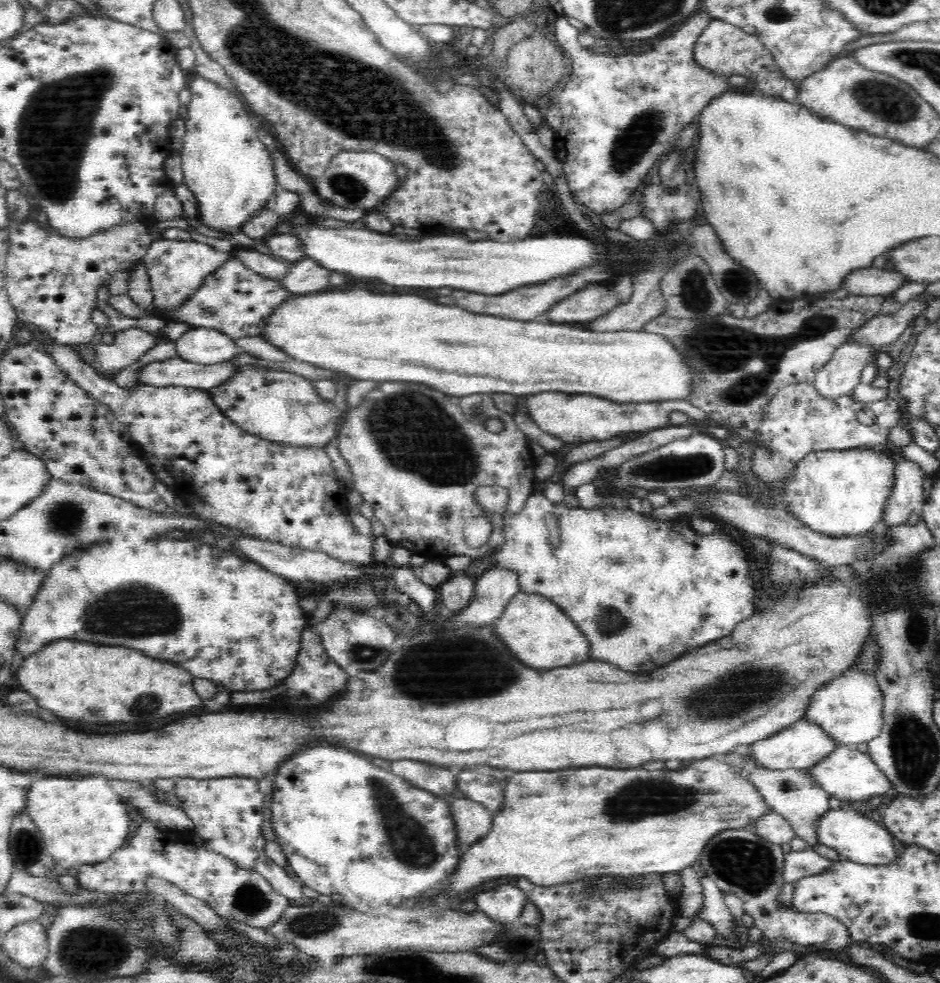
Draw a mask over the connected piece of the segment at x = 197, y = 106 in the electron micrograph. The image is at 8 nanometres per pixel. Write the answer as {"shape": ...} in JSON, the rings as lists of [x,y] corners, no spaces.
{"shape":[[[202,76],[191,80],[187,88],[191,92],[191,101],[187,106],[186,132],[180,150],[181,167],[183,182],[194,193],[198,203],[197,222],[213,227],[224,235],[241,232],[241,227],[256,217],[264,206],[273,203],[276,196],[274,163],[266,148],[266,144],[272,142],[262,138],[242,99],[234,96],[229,90]]]}

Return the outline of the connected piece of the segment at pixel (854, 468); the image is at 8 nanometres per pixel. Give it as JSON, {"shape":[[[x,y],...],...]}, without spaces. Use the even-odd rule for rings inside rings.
{"shape":[[[873,449],[869,450],[828,450],[821,453],[812,453],[810,458],[806,458],[806,462],[802,462],[802,466],[798,466],[798,482],[794,482],[794,486],[790,486],[790,490],[782,490],[782,494],[778,494],[778,502],[785,502],[785,506],[789,507],[797,519],[804,523],[808,528],[820,532],[830,537],[854,536],[871,532],[882,521],[883,512],[886,502],[893,493],[894,482],[896,481],[896,461],[892,460],[885,452],[878,454]]]}

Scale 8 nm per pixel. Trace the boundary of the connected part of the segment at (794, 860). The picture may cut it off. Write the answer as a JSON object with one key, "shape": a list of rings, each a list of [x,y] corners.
{"shape":[[[814,849],[791,851],[785,854],[784,882],[793,882],[824,872],[831,867],[831,860],[822,857]]]}

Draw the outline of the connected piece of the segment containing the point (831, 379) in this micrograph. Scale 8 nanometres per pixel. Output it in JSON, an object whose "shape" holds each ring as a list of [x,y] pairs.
{"shape":[[[843,343],[836,349],[830,362],[816,373],[813,385],[822,395],[832,398],[852,393],[860,384],[861,372],[871,361],[874,351],[878,351],[878,346]]]}

